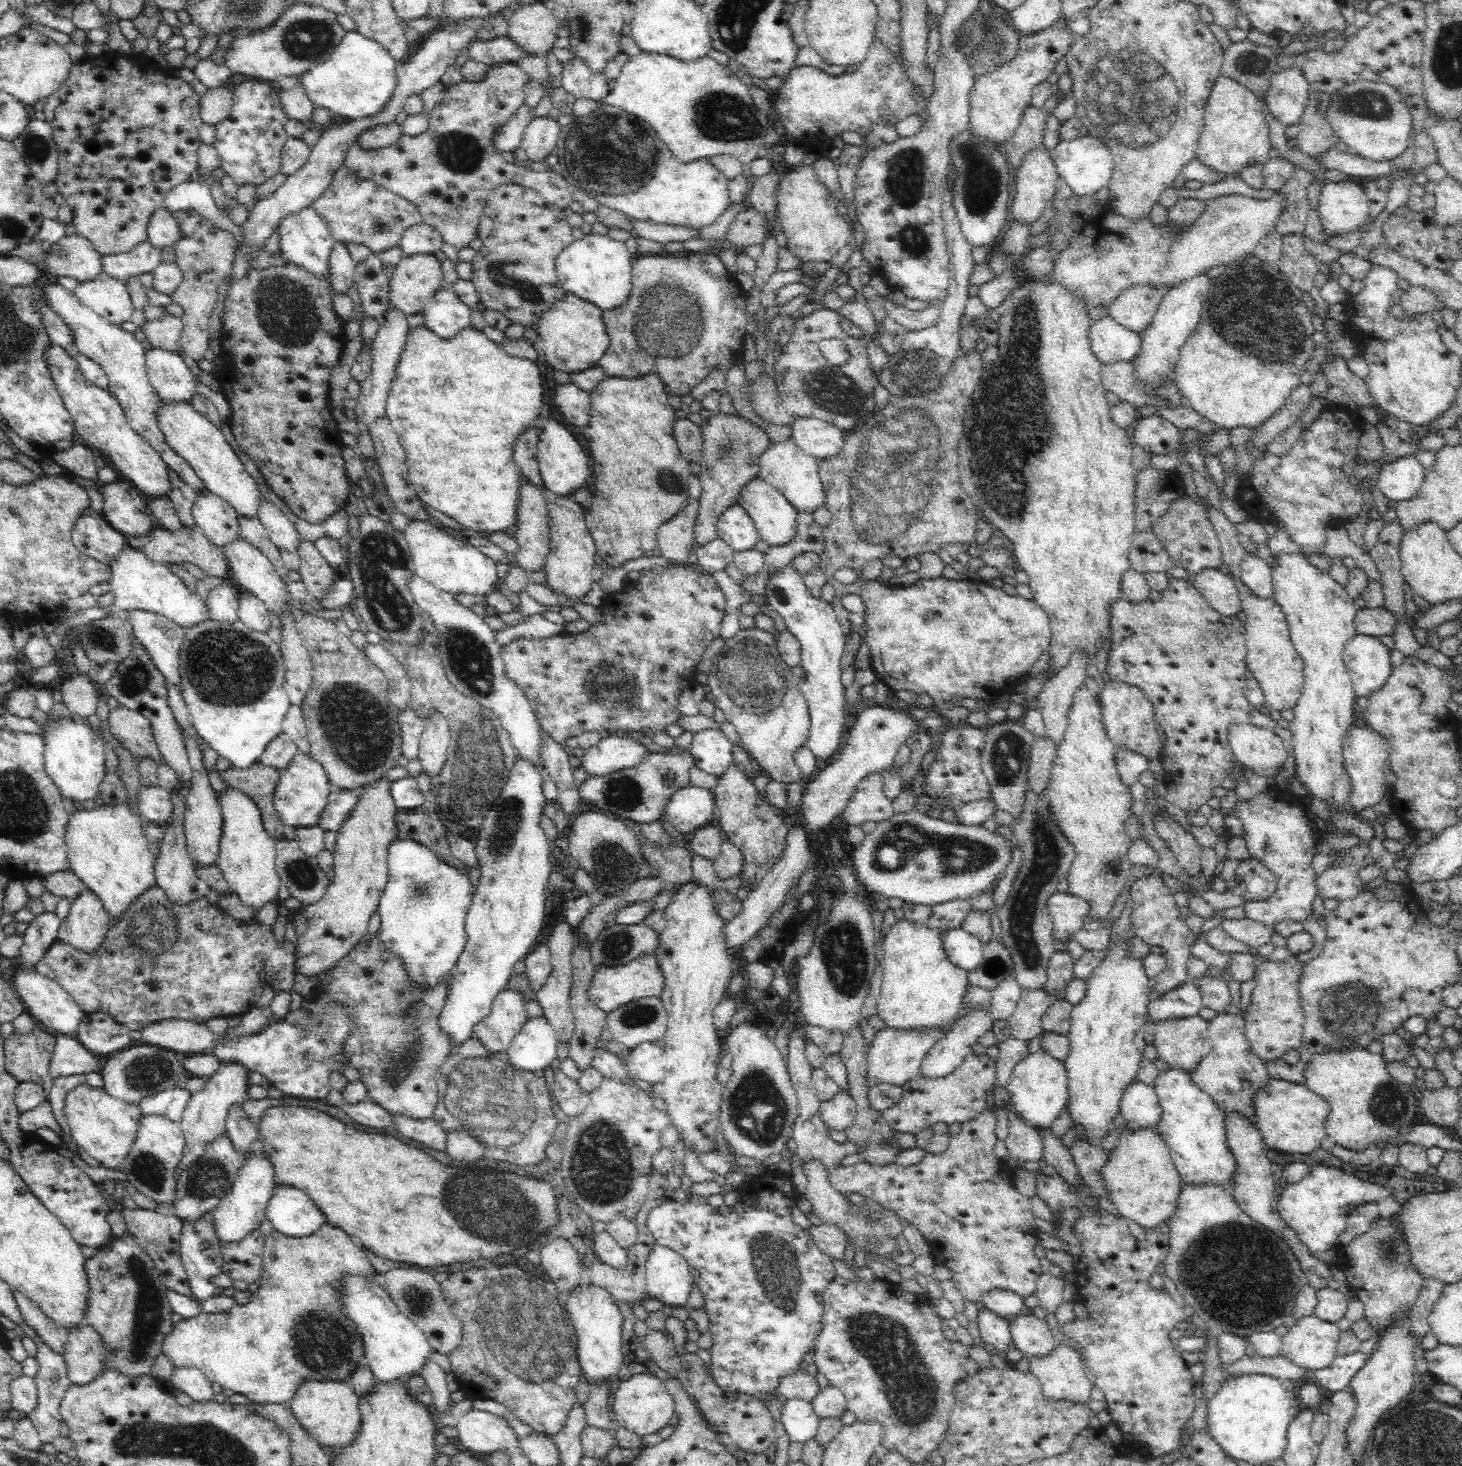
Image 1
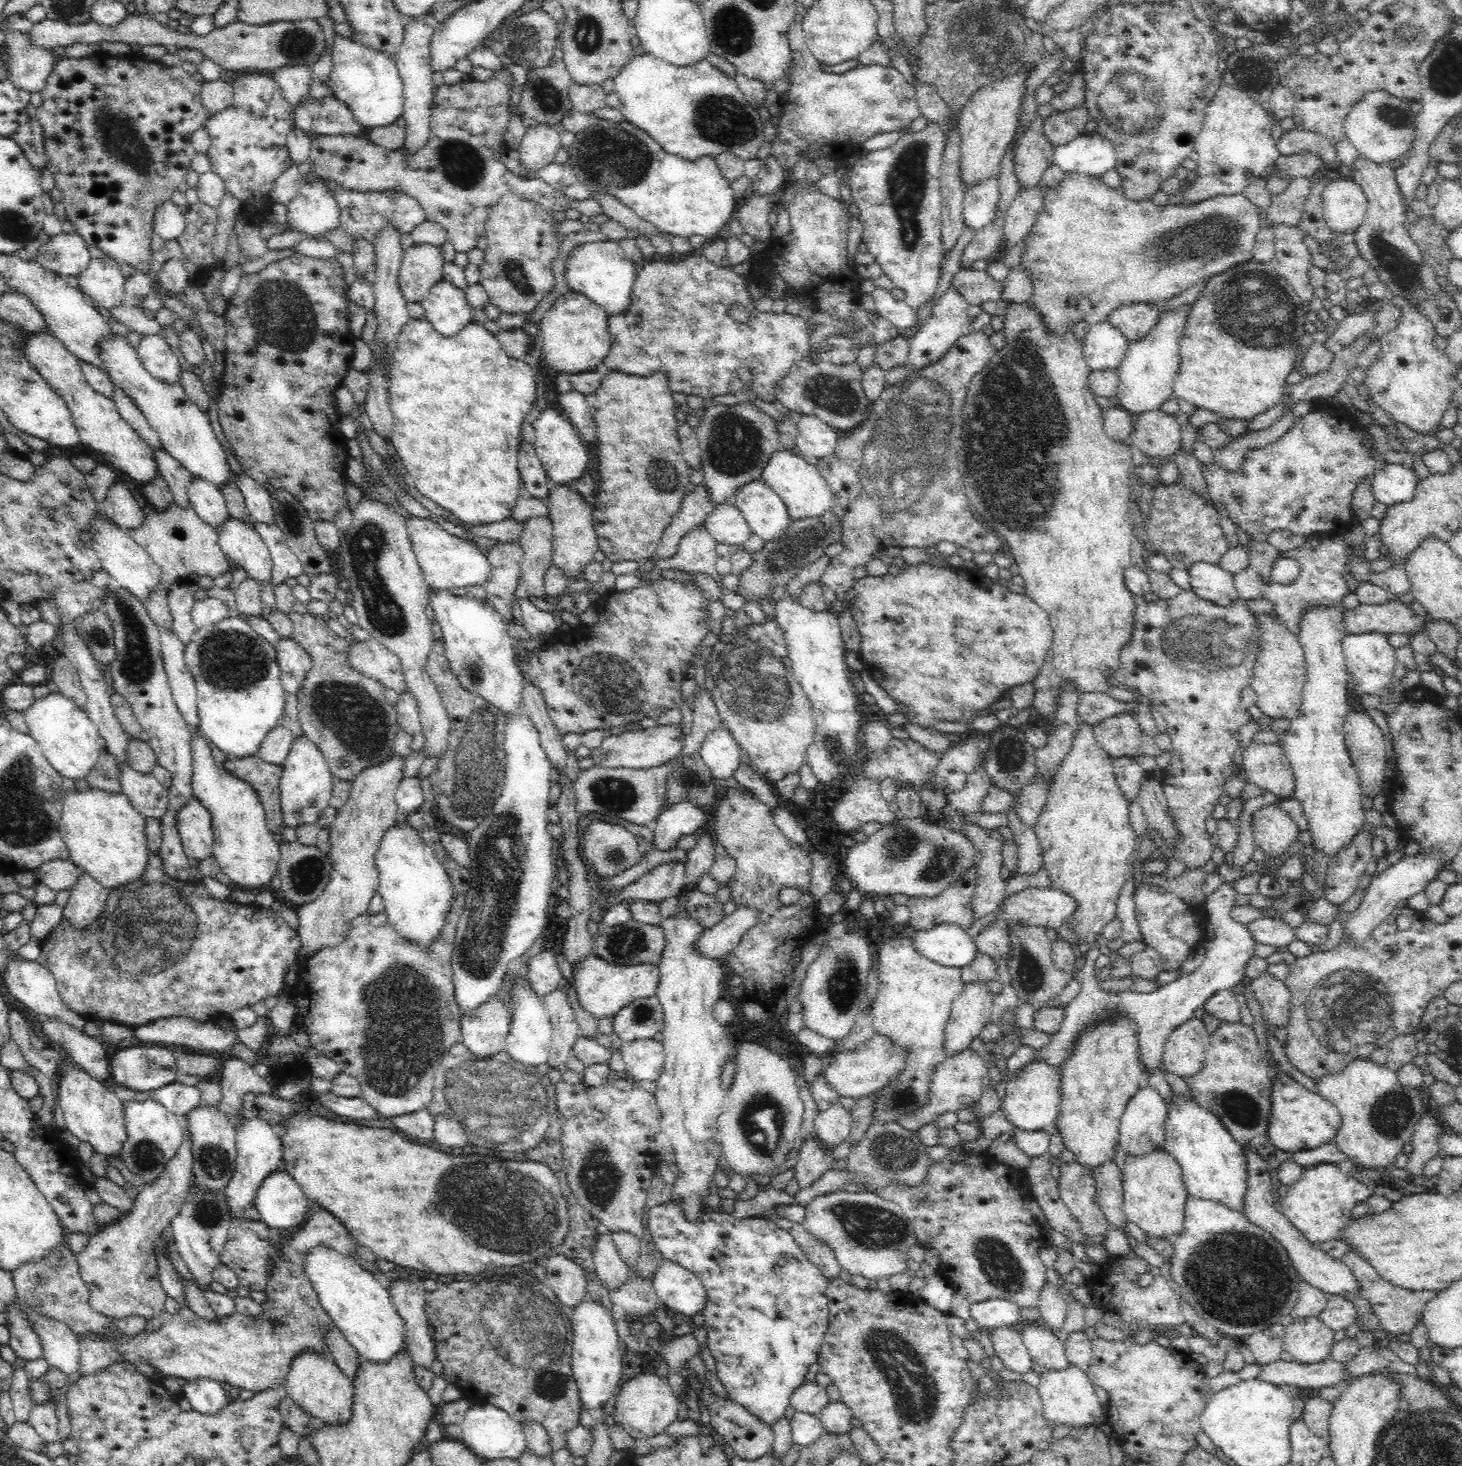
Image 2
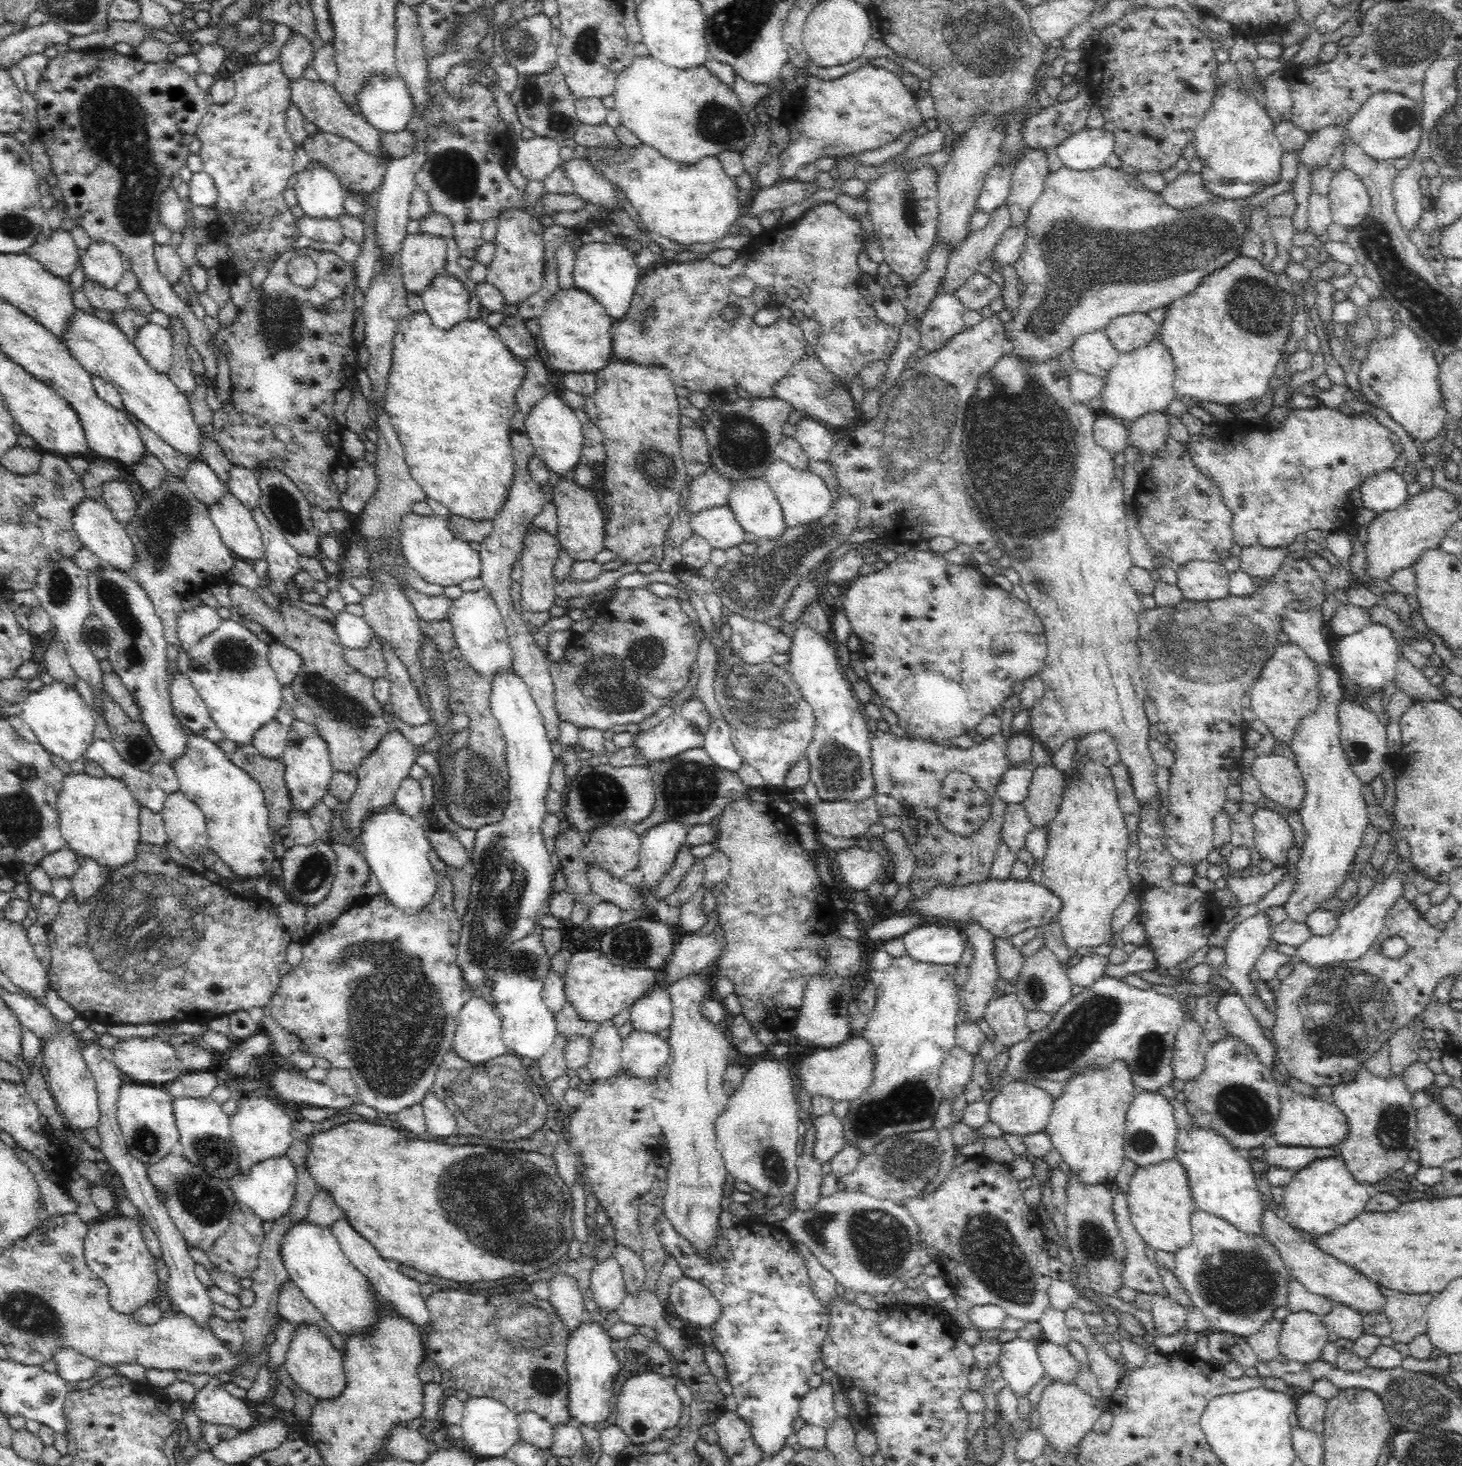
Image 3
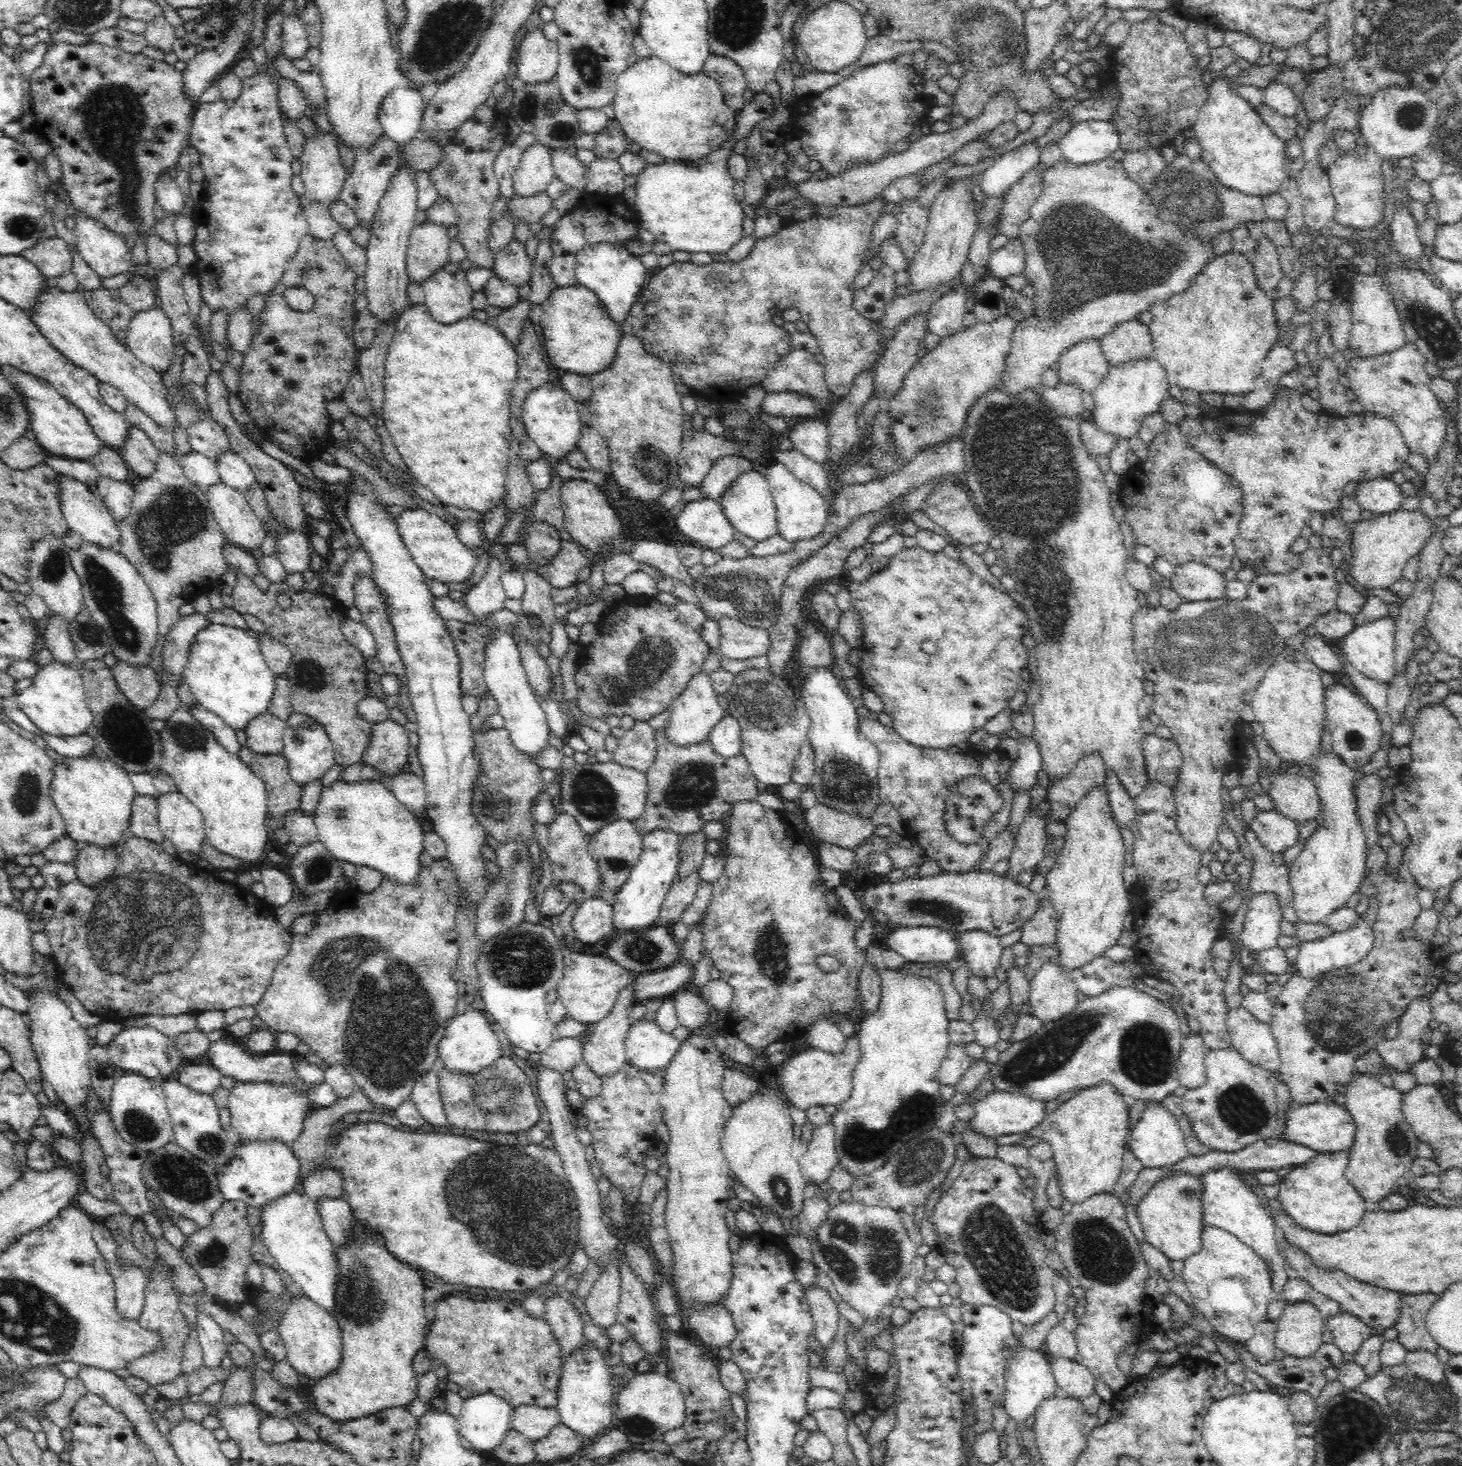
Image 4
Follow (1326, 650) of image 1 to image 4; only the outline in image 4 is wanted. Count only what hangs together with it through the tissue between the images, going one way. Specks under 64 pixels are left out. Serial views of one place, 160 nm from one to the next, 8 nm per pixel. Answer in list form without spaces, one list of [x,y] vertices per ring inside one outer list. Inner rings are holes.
[[[1321,747],[1307,758],[1306,764],[1310,766],[1310,770],[1314,774],[1311,781],[1315,786],[1319,800],[1319,811],[1315,816],[1316,830],[1307,838],[1306,846],[1300,851],[1291,868],[1289,868],[1289,882],[1293,892],[1293,906],[1298,919],[1304,923],[1320,924],[1332,912],[1345,907],[1347,900],[1359,892],[1366,872],[1369,848],[1366,844],[1364,827],[1360,823],[1358,803],[1356,803],[1354,782],[1358,781],[1358,777],[1354,771],[1344,764],[1340,755],[1334,754],[1334,752],[1326,752]]]

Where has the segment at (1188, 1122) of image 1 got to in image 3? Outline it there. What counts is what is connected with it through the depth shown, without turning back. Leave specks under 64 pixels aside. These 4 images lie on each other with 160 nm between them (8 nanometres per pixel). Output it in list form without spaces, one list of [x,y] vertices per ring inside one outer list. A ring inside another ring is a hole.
[[[1192,1122],[1192,1124],[1189,1126],[1189,1128],[1180,1128],[1177,1127],[1177,1133],[1176,1133],[1176,1142],[1174,1145],[1175,1150],[1175,1156],[1176,1159],[1184,1166],[1184,1171],[1186,1171],[1186,1176],[1188,1179],[1188,1184],[1191,1190],[1191,1197],[1193,1198],[1194,1206],[1198,1209],[1202,1209],[1206,1212],[1214,1213],[1214,1215],[1220,1216],[1220,1218],[1224,1218],[1228,1220],[1228,1222],[1235,1224],[1236,1227],[1239,1229],[1242,1229],[1242,1231],[1247,1233],[1260,1233],[1263,1236],[1263,1233],[1261,1232],[1260,1228],[1260,1215],[1261,1210],[1263,1209],[1263,1206],[1261,1205],[1262,1200],[1260,1199],[1260,1193],[1258,1192],[1258,1187],[1256,1185],[1256,1180],[1254,1179],[1254,1172],[1252,1172],[1252,1168],[1250,1168],[1250,1162],[1246,1158],[1242,1158],[1240,1154],[1238,1154],[1238,1148],[1236,1148],[1235,1145],[1230,1143],[1224,1135],[1220,1134],[1216,1129],[1213,1128],[1206,1128],[1206,1127],[1200,1127],[1200,1125],[1197,1125],[1196,1123]]]

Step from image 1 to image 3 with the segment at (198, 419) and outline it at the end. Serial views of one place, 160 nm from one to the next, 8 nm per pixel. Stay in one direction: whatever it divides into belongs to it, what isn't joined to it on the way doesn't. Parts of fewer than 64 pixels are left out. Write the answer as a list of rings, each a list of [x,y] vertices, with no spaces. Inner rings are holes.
[[[79,310],[71,328],[60,340],[88,373],[98,375],[114,385],[126,412],[133,414],[134,418],[190,463],[206,463],[205,437],[202,428],[196,423],[189,396],[180,392],[167,374],[160,374],[150,368],[135,344],[128,340],[118,325]]]

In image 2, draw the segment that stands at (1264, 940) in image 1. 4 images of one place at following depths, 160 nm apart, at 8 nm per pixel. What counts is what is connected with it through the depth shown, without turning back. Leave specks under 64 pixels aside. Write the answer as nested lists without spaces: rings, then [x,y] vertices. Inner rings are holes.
[[[1258,918],[1258,920],[1244,924],[1244,927],[1250,932],[1252,941],[1256,944],[1286,948],[1290,942],[1296,940],[1294,931],[1286,927],[1282,920]]]

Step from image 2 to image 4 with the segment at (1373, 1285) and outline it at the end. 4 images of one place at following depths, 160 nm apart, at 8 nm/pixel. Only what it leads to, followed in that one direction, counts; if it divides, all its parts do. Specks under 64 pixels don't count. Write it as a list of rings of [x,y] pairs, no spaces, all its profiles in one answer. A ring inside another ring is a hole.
[[[1432,1293],[1399,1296],[1397,1319],[1393,1326],[1398,1332],[1397,1341],[1406,1351],[1426,1349],[1436,1353],[1439,1346],[1427,1330],[1425,1318],[1438,1297]]]

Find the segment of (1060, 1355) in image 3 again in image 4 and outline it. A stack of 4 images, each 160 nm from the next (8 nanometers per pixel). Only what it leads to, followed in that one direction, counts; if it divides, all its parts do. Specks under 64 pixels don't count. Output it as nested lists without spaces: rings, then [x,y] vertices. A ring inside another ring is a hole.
[[[1064,1356],[1050,1358],[1050,1369],[1055,1382],[1068,1397],[1079,1400],[1095,1394],[1096,1378],[1082,1364]]]

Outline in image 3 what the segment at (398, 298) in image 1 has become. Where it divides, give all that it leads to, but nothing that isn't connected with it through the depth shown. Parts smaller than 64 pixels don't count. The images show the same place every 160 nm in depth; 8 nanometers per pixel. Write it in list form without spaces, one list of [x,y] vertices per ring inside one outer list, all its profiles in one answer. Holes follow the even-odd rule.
[[[408,233],[402,242],[401,273],[405,291],[412,294],[420,294],[436,278],[445,272],[446,265],[446,241],[439,236],[424,233]]]

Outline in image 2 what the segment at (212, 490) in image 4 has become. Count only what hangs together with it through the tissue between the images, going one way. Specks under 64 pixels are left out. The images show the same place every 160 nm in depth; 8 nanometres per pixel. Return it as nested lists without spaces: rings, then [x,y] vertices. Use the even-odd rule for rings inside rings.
[[[228,518],[218,529],[220,549],[232,567],[242,568],[258,586],[270,584],[274,563],[254,527]]]

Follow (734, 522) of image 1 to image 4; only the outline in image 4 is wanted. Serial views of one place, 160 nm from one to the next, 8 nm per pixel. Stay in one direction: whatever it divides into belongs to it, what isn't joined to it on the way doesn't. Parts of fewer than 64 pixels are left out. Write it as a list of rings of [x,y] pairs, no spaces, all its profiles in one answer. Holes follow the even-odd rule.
[[[698,499],[682,503],[674,518],[676,528],[686,539],[712,550],[718,551],[738,536],[720,501]]]

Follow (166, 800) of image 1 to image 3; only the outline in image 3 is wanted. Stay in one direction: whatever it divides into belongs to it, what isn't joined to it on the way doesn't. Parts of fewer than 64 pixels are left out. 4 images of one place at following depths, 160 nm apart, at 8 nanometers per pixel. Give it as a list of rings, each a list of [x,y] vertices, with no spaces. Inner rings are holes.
[[[94,740],[85,758],[97,762],[114,780],[123,782],[140,807],[148,807],[152,812],[161,814],[167,794],[149,772],[136,768],[122,758],[111,740]]]

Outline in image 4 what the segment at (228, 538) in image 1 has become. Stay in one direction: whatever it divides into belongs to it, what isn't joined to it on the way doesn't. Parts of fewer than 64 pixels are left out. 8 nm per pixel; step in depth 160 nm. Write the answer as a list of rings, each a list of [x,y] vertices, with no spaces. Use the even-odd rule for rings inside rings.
[[[192,452],[181,458],[183,474],[192,485],[206,493],[208,488],[221,484],[216,464],[203,454]]]

